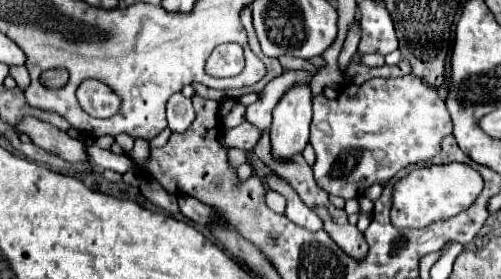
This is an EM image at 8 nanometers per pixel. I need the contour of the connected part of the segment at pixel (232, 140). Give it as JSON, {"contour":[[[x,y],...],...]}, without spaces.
{"contour":[[[242,122],[236,128],[222,128],[222,136],[220,136],[222,146],[226,150],[240,148],[240,150],[246,150],[246,152],[252,152],[258,138],[260,138],[258,130],[254,126],[250,126],[248,122]]]}

